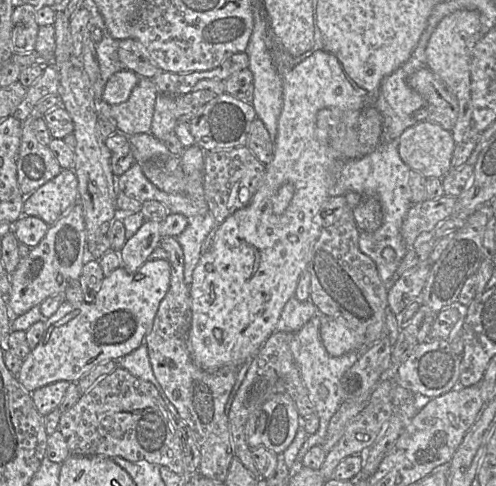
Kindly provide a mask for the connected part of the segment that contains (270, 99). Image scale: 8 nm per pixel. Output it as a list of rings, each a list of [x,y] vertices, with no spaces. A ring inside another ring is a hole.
[[[262,3],[261,9],[254,10],[253,12],[253,31],[248,42],[246,54],[249,58],[248,69],[253,74],[254,90],[251,104],[255,109],[257,118],[259,118],[264,123],[274,144],[278,117],[282,108],[283,82],[276,67],[274,66],[269,50],[266,34],[266,22],[263,18]]]

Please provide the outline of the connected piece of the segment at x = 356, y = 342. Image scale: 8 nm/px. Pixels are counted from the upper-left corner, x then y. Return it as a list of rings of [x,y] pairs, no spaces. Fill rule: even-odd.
[[[329,317],[321,319],[320,338],[329,355],[333,357],[351,351],[362,351],[367,347],[361,336]]]

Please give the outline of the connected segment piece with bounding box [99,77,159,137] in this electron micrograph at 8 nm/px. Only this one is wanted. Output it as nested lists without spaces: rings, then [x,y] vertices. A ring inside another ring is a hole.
[[[140,77],[127,101],[118,105],[100,103],[99,117],[113,120],[118,132],[128,137],[149,133],[158,93],[151,79]]]

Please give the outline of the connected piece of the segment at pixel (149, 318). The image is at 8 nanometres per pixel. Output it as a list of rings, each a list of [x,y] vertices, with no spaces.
[[[166,259],[147,260],[136,272],[129,273],[122,266],[106,276],[93,302],[72,304],[64,301],[58,310],[45,320],[45,333],[37,346],[23,359],[18,381],[29,392],[57,381],[78,382],[97,365],[130,354],[143,344],[151,330],[161,300],[166,295],[171,278],[170,263]]]

